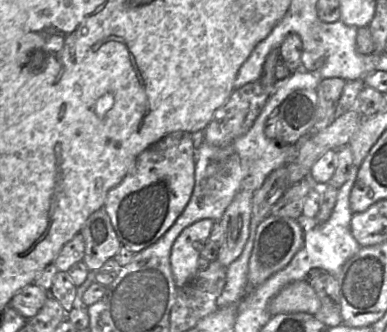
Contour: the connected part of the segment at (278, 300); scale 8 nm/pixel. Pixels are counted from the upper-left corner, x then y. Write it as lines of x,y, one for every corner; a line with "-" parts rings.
304,279
291,282
274,296
268,305
271,316
288,313
316,314
322,303
312,285

